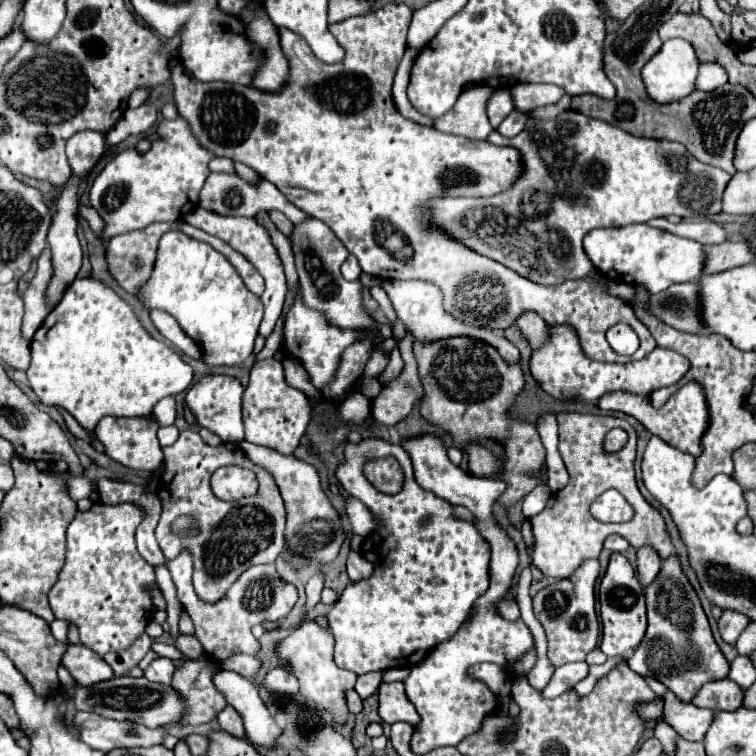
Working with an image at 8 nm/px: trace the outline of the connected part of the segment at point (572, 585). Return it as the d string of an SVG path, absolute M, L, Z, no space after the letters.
M597 559L583 561L583 565L569 579L561 579L561 581L553 583L553 587L543 587L533 597L533 611L547 633L547 641L549 641L547 655L554 668L561 667L565 663L573 663L573 661L585 661L587 653L591 649L595 649L595 645L597 645L597 637L599 637L599 621L595 615L595 579L597 579L597 575L599 575L599 561Z

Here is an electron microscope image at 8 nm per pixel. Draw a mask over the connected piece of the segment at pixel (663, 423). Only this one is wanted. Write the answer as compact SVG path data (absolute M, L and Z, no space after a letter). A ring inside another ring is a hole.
M687 383L683 385L661 409L653 409L649 405L649 397L637 397L631 393L609 393L599 401L599 407L603 411L621 411L627 413L631 417L635 417L647 431L651 431L653 435L661 437L665 443L697 457L701 453L701 445L699 439L703 435L703 429L707 429L707 403L705 403L705 395L701 385L697 383Z

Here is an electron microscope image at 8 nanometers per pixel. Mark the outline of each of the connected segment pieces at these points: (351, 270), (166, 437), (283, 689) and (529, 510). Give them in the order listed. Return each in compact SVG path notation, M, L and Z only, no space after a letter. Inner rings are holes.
M353 255L347 257L347 261L341 265L341 275L343 275L347 281L355 281L355 279L359 279L359 275L361 275L361 267L359 267L357 257L353 257Z
M169 425L169 427L159 427L157 431L157 439L161 443L161 447L167 447L167 445L173 445L179 437L179 429L175 425Z
M271 669L267 675L265 675L265 685L269 685L269 689L273 689L273 693L293 693L297 695L299 691L299 683L293 675L289 675L287 671L283 669Z
M545 485L545 489L533 489L529 495L522 500L522 513L526 518L531 518L541 513L551 497L551 489ZM529 501L529 502L526 502Z

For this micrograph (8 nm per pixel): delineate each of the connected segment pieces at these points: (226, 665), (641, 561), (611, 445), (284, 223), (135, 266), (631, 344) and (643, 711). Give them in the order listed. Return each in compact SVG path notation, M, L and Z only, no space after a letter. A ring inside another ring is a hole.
M237 653L237 655L229 657L227 661L223 661L223 669L237 671L243 677L253 677L257 673L257 669L259 669L259 661L253 655Z
M649 547L637 549L637 571L645 583L651 583L655 579L655 575L659 573L659 567L661 567L661 559L655 549L649 549Z
M611 429L605 437L605 451L615 453L625 445L625 441L627 441L627 433L623 429Z
M271 211L269 217L271 217L271 221L277 225L277 229L281 229L285 235L287 235L289 231L293 231L293 223L291 223L283 213L279 213L279 211Z
M179 221L177 223L151 223L149 227L145 227L141 231L131 231L127 235L119 235L119 237L113 237L111 241L107 241L105 259L107 259L109 271L125 291L135 295L139 285L149 279L149 273L151 273L153 261L155 261L155 253L157 253L157 243L159 243L161 235L167 233L169 229L177 229L177 227L179 227Z
M617 323L609 328L606 339L619 355L633 355L640 345L637 334L625 323Z
M655 697L653 701L637 703L637 715L645 717L647 721L655 721L661 717L661 705L663 705L663 697Z

